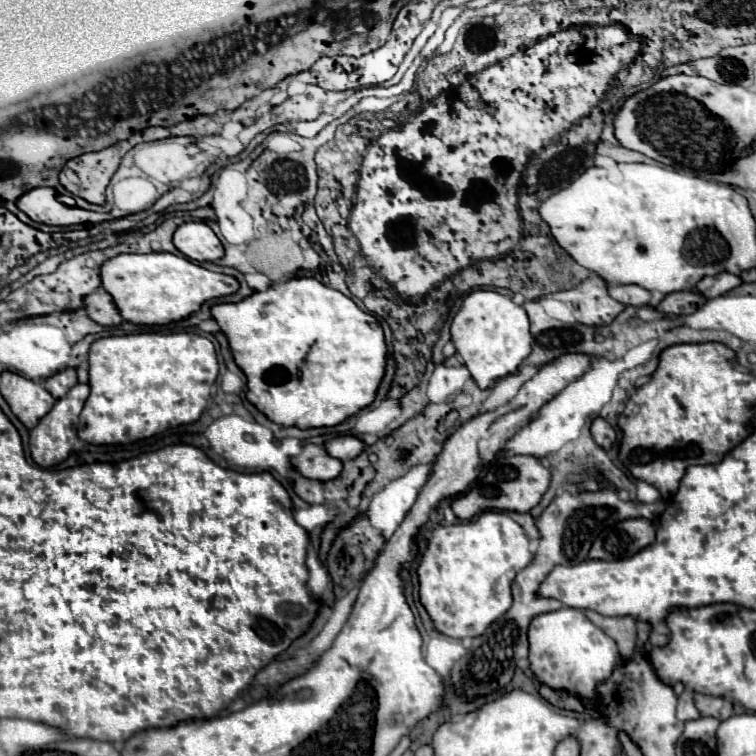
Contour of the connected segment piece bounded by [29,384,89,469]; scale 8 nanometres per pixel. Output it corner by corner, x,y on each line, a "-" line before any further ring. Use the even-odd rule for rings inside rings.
77,384
73,386
65,398
57,400
57,404
51,408
51,412
47,416
43,416
39,420
39,424
29,432
29,448
31,448
31,458
35,460
41,468
51,469
55,464
63,462
69,456
73,442
77,440
77,432
75,432
75,424
79,420
79,412
85,404
89,396
89,386
87,384

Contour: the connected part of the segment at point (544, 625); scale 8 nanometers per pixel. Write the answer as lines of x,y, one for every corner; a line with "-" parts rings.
561,608
551,614
539,614
531,620
529,626
529,668
541,684
547,684
555,692
569,692
581,700
591,702
597,706
597,686
609,680
613,670
621,664
621,654
617,642
607,636
601,628
597,628
581,610
575,608

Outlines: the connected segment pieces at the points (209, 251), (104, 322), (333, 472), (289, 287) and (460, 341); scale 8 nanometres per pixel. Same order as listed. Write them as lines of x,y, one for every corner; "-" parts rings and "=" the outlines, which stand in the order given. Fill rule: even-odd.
185,222
173,234
175,248
197,262
215,262
223,256
223,246
205,222
=
105,290
85,296
83,308
85,308
87,316
101,326
117,326
123,322
123,318
119,316
119,312
115,310
115,306
111,302
111,296
=
305,444
301,454
291,458
291,464
305,478
313,478
313,480
321,480
321,482
337,478
343,470
343,462
329,456
325,446
317,446
317,444
=
295,278
283,284
271,284
263,292
253,292
241,302
215,304
211,306
211,316
227,336
231,354
247,376
247,400
271,422
297,428
337,426
373,402
385,372
387,346
383,330
373,314
359,310
339,290
315,278
=
473,290
463,300
461,310
451,322
451,340
481,390
489,388
495,380
513,374
531,354
529,320
523,306
513,304
509,296
493,290

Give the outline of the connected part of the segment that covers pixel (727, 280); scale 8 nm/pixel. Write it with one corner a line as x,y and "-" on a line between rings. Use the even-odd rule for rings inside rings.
717,274
717,276
705,276
697,282
695,290
705,296
705,298
717,298
729,290
733,290
735,286
739,286
741,280
735,274

